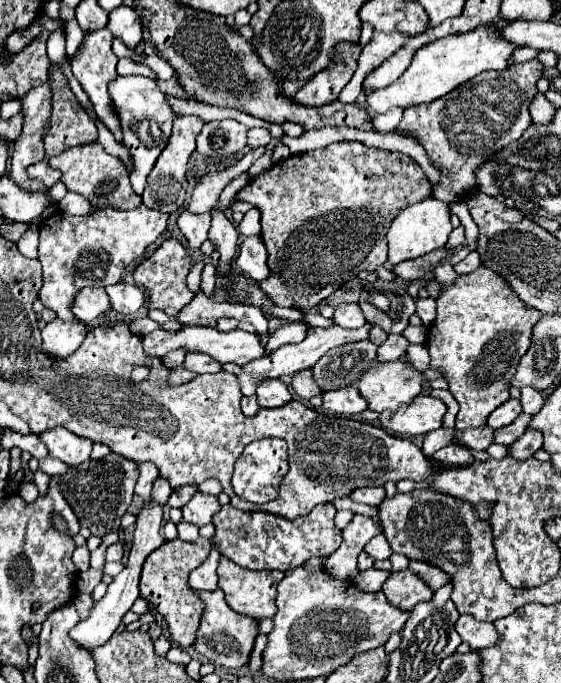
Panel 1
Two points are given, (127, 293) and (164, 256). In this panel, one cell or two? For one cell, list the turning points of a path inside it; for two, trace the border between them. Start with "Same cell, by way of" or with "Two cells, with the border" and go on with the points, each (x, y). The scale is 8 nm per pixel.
Two cells, with the border (135, 283), (137, 283), (137, 285), (141, 286), (143, 289), (145, 289), (145, 293), (147, 293), (147, 305)

